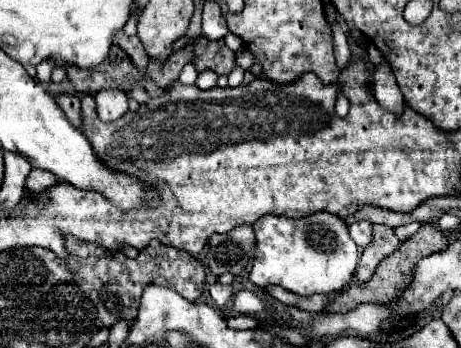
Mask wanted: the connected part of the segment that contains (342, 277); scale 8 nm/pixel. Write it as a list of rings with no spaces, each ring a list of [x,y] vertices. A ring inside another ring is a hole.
[[[314,213],[302,219],[266,215],[260,217],[252,227],[258,251],[248,281],[260,289],[280,285],[296,295],[306,297],[314,293],[336,293],[348,285],[360,261],[358,245],[348,235],[348,225],[330,213]]]

